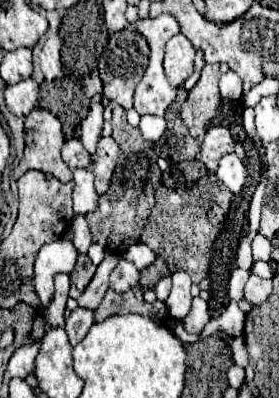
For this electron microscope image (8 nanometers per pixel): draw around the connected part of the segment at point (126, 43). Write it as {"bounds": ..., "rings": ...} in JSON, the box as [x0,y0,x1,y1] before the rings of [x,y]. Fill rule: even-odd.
{"bounds":[99,26,149,110],"rings":[[[127,26],[123,32],[111,34],[107,44],[107,54],[105,54],[105,66],[103,70],[99,70],[105,98],[121,104],[125,110],[133,108],[133,92],[147,68],[147,60],[149,60],[147,42],[143,40],[143,36],[139,36],[139,32],[135,32],[133,26]]]}

